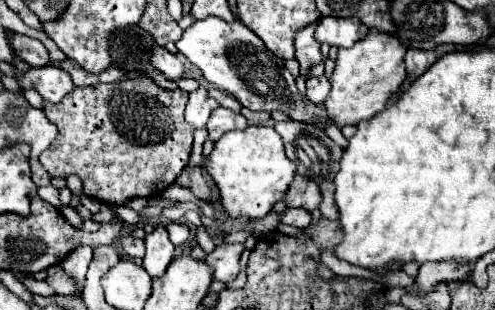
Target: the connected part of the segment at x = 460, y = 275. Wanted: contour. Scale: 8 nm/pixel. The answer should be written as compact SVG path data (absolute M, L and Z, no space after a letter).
M425 262L417 274L417 284L409 288L411 294L429 292L437 282L453 282L453 280L467 280L473 268L461 262Z

